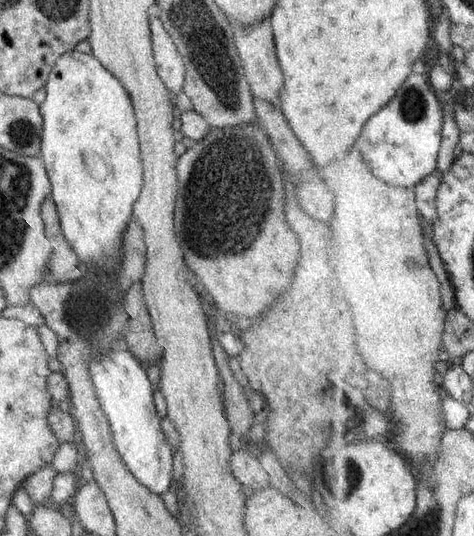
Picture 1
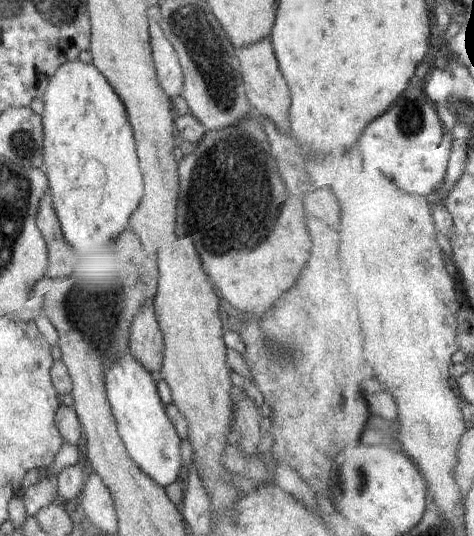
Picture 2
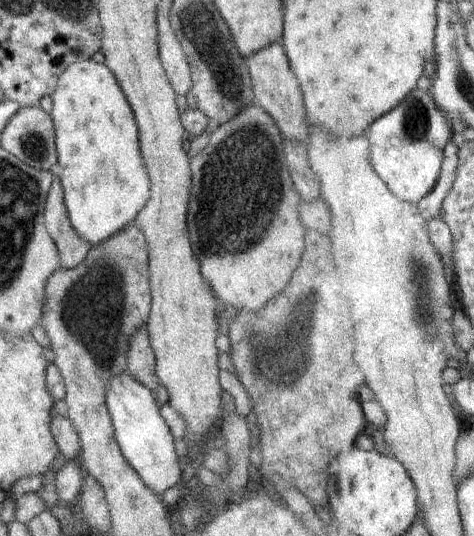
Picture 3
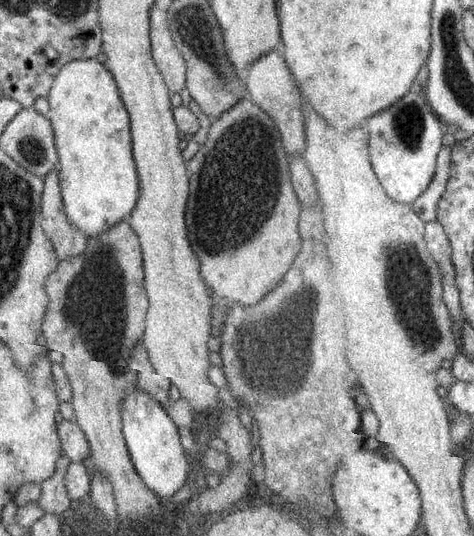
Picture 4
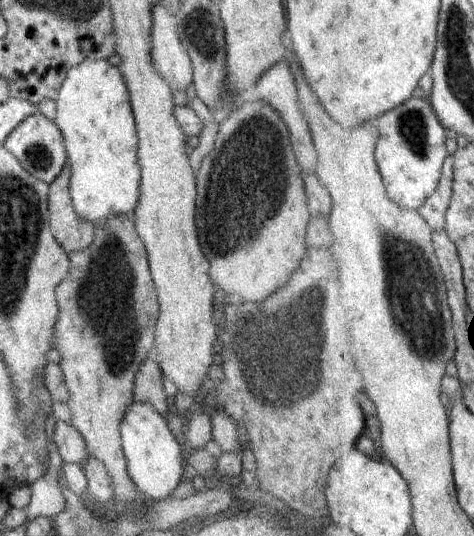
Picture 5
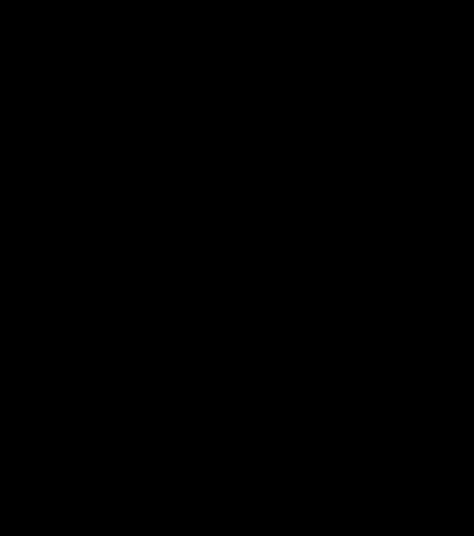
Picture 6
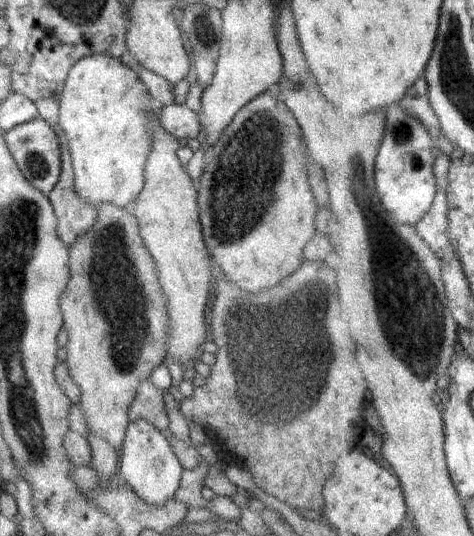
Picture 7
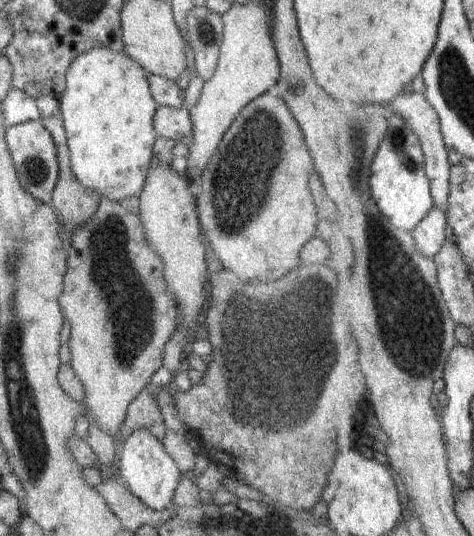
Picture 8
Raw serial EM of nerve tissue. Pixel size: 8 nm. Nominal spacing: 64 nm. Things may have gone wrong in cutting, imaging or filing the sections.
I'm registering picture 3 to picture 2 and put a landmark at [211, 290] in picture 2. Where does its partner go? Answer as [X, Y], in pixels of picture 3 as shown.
[204, 293]

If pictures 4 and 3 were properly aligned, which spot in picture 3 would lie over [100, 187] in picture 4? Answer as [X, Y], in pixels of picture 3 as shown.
[106, 188]

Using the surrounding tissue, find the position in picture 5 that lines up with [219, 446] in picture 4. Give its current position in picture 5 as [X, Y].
[213, 445]

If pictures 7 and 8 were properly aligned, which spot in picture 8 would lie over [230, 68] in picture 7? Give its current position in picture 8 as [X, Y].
[230, 68]

